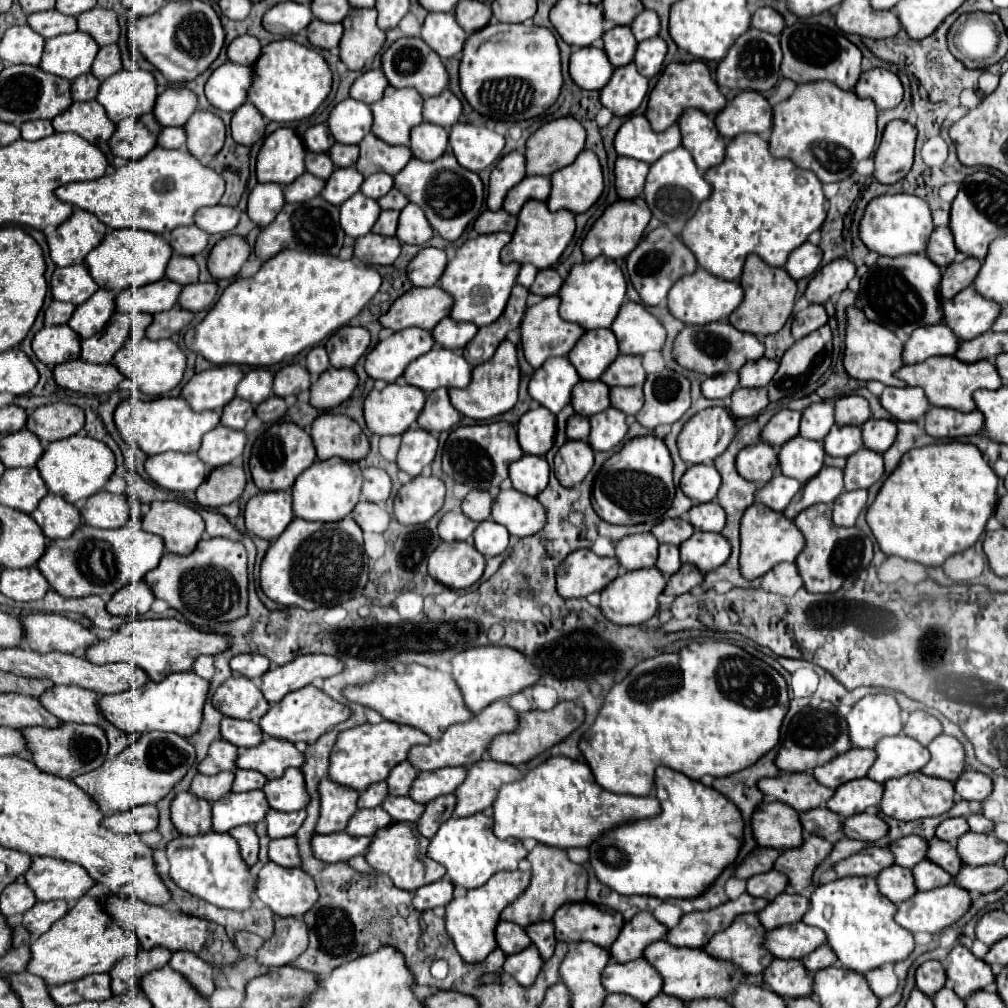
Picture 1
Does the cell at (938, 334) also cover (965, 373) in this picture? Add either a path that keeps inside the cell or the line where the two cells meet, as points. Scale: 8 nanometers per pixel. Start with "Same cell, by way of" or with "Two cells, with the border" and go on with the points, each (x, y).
Two cells, with the border (903, 365), (917, 364), (918, 362), (924, 362), (924, 360), (927, 360), (931, 357), (944, 357), (955, 355)

